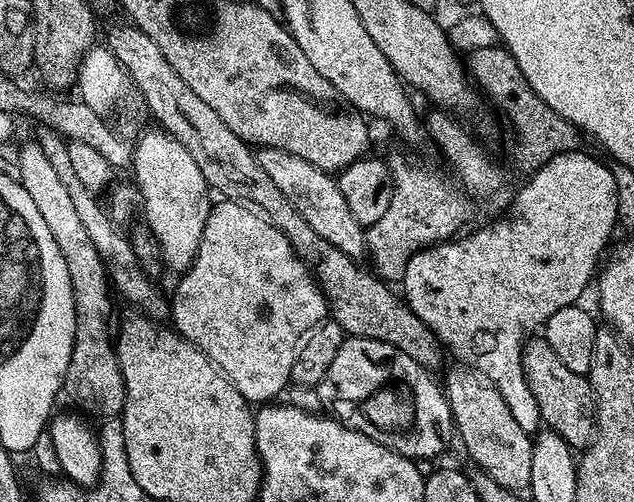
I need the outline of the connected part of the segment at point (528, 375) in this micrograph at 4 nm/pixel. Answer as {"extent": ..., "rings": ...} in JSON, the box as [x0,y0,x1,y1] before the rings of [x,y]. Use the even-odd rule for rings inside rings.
{"extent":[521,336,597,448],"rings":[[[544,336],[533,337],[521,348],[521,363],[527,386],[539,404],[542,423],[563,436],[569,446],[584,448],[593,441],[597,429],[597,412],[589,379],[584,374],[571,372],[571,368],[567,368],[567,364],[563,364],[563,360],[551,352],[551,344],[547,344]]]}

